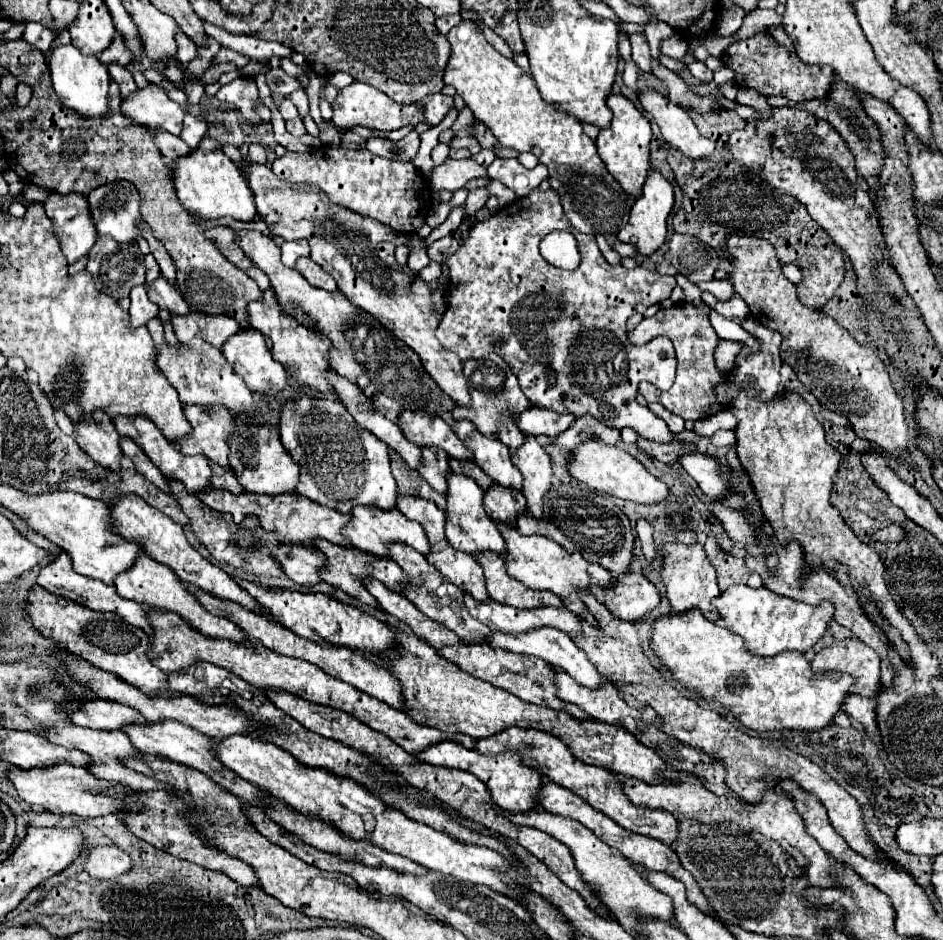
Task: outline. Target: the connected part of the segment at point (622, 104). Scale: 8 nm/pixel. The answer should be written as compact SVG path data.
M609 93L607 107L613 111L611 125L599 131L599 137L595 139L599 157L607 165L607 171L619 181L623 191L629 195L641 193L641 183L645 181L647 169L649 169L649 141L651 141L651 125L649 119L643 117L643 113L621 93Z

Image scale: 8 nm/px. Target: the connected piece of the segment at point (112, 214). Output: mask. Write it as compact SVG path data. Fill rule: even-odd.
M113 181L113 183L101 185L101 187L93 189L87 195L87 201L89 201L91 219L93 219L93 225L95 225L99 237L109 235L119 245L137 243L139 223L143 223L143 217L141 217L141 211L139 211L139 207L141 207L139 193L137 193L137 189L135 189L135 185L131 181Z

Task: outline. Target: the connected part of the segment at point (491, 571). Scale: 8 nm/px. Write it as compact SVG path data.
M487 551L485 555L479 555L477 561L485 569L485 585L487 593L493 601L499 601L503 605L515 607L515 609L541 609L541 607L557 607L563 609L565 605L557 595L551 595L547 591L533 591L513 579L505 569L505 559L501 555L493 555Z

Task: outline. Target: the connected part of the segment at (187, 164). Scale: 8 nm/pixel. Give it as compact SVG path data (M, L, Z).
M205 137L197 149L193 149L187 157L181 157L175 163L173 183L181 205L189 213L195 213L195 217L201 221L213 221L213 219L217 221L223 217L231 217L249 223L259 217L253 193L249 191L247 181L241 175L239 167L223 153L221 145L211 137Z

